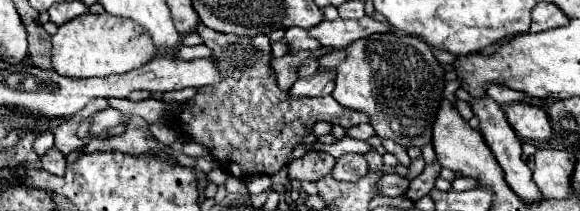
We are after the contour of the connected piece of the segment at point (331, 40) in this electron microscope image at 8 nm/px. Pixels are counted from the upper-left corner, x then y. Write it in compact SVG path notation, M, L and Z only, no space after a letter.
M370 16L360 20L334 20L334 22L320 22L318 26L310 28L310 36L320 40L322 46L348 46L358 38L368 38L370 34L384 34L392 32L394 26L388 22L376 22Z

